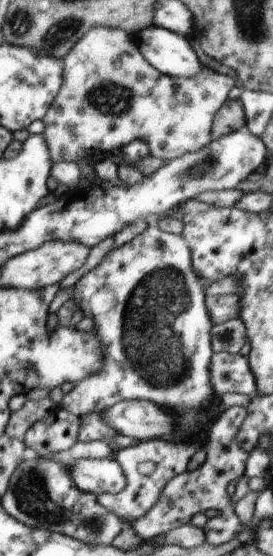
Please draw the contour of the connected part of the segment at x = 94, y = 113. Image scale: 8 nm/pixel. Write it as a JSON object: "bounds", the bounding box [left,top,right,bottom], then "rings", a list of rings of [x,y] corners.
{"bounds":[42,27,238,162],"rings":[[[93,27],[63,58],[63,87],[42,119],[42,135],[53,162],[73,162],[83,157],[94,161],[105,160],[113,151],[122,150],[137,139],[143,139],[147,143],[153,157],[168,162],[199,151],[212,142],[213,119],[221,105],[231,98],[238,87],[235,74],[221,74],[204,66],[199,75],[189,79],[163,75],[147,63],[130,36],[122,29]]]}

